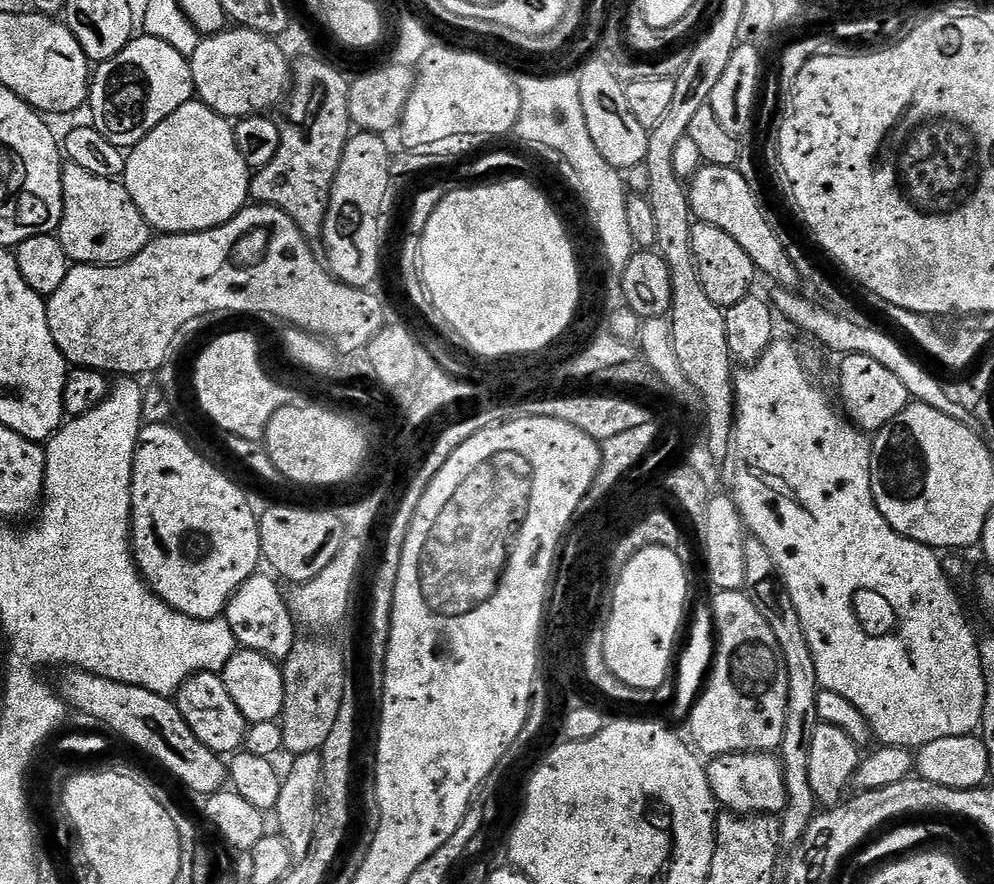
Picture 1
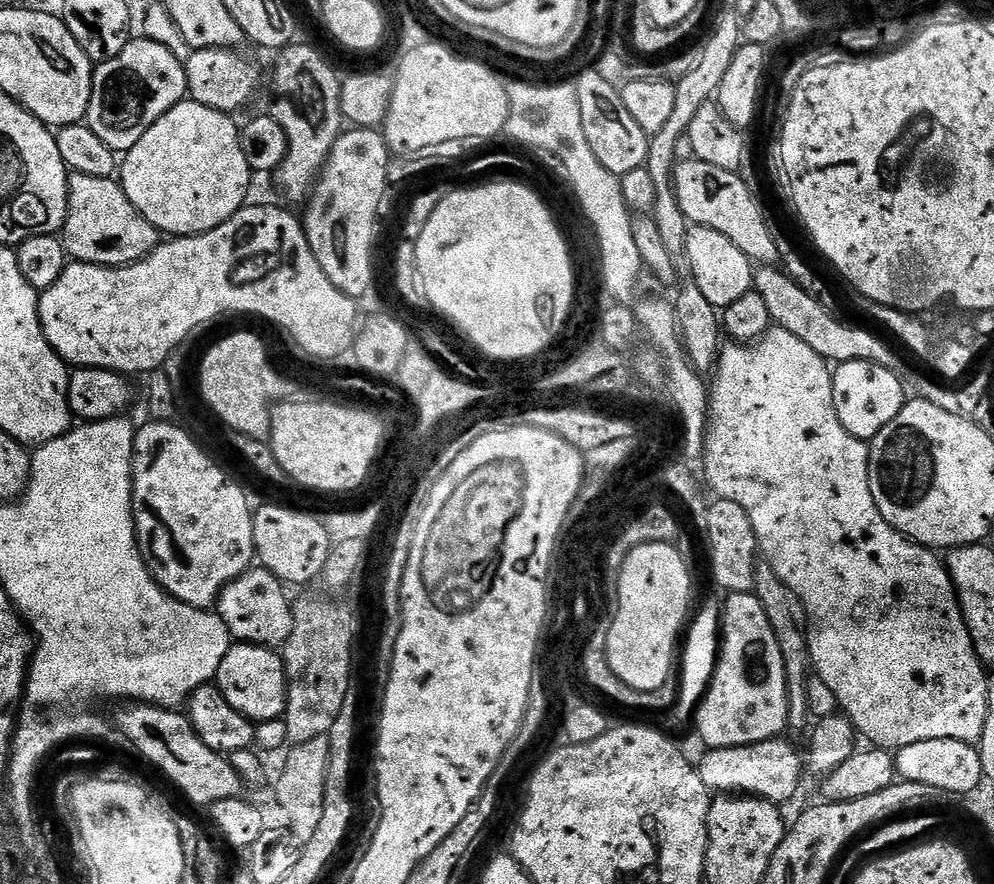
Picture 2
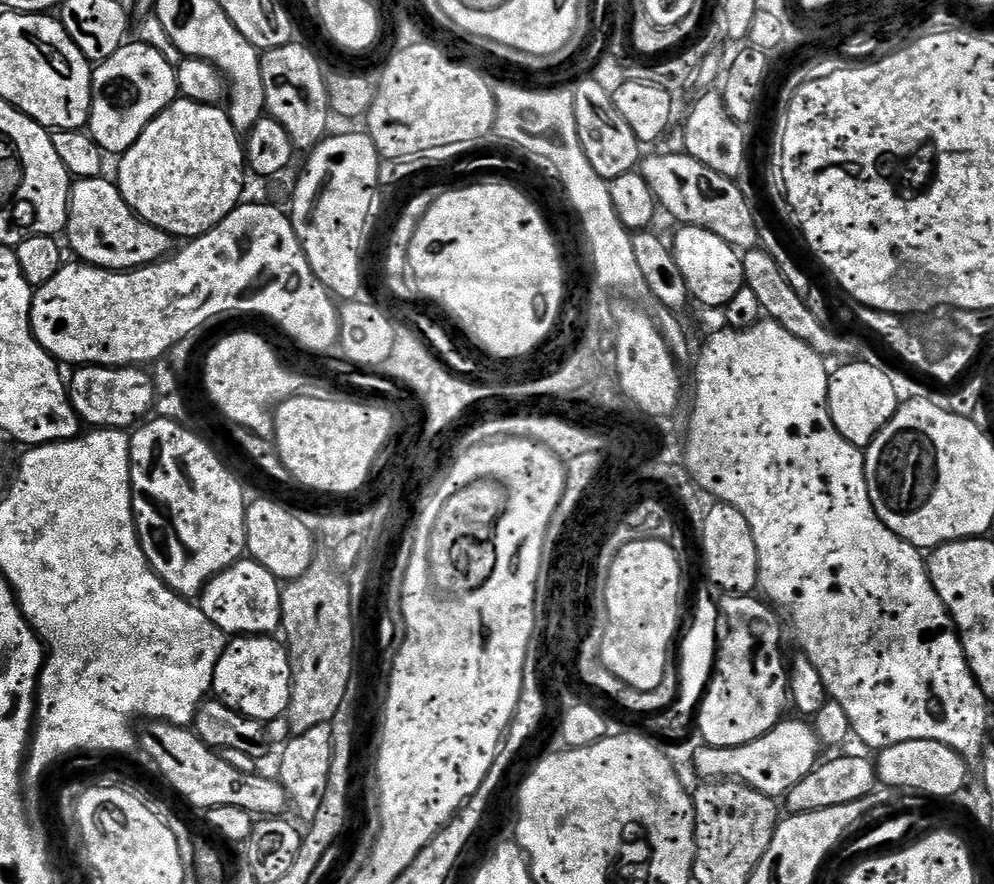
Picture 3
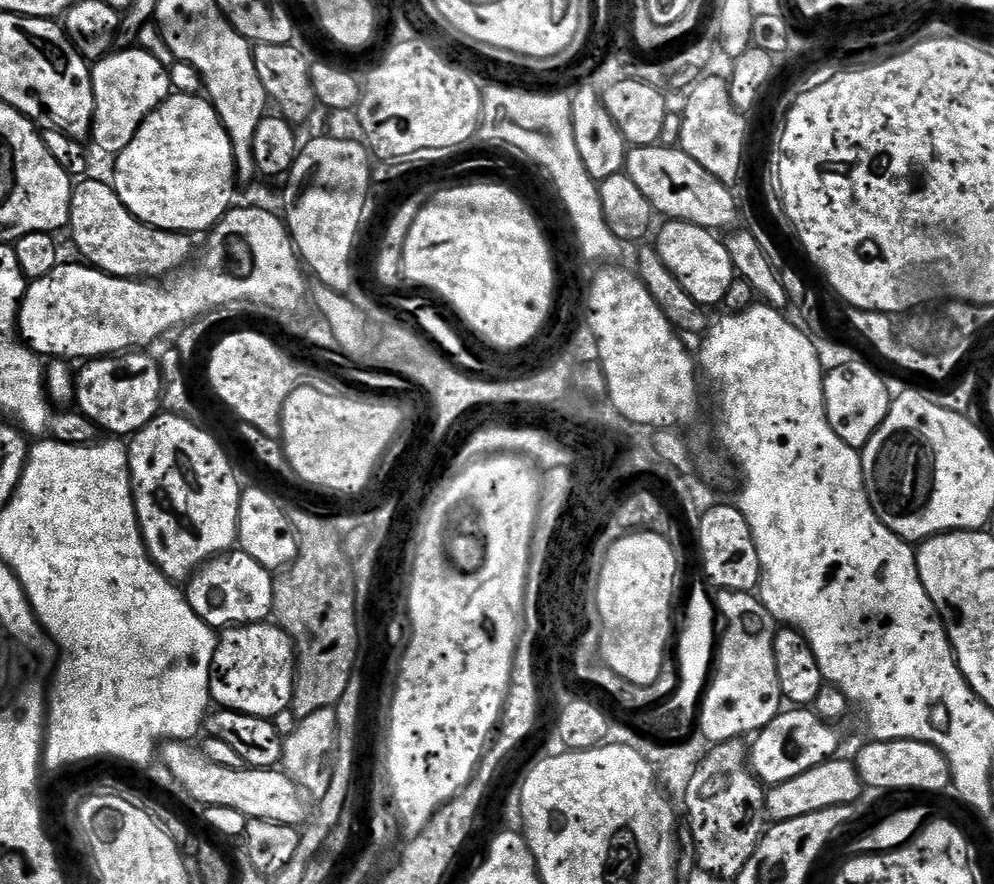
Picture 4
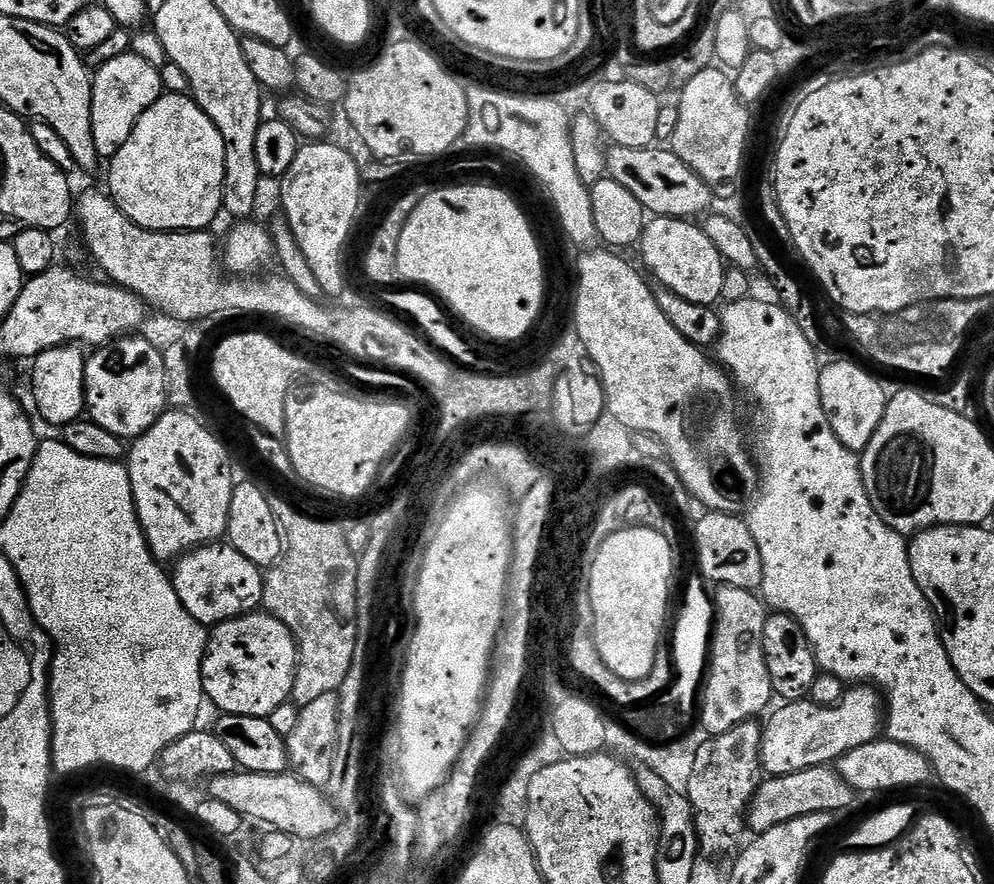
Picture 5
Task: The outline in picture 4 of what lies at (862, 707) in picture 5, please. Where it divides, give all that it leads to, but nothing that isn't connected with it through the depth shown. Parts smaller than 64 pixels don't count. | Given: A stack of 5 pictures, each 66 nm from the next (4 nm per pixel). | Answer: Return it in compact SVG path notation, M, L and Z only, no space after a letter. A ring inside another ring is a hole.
M789 707L775 716L762 731L755 733L750 744L750 767L756 779L765 786L790 782L790 778L798 778L798 774L806 774L814 766L818 766L823 760L831 760L837 755L840 748L840 736L835 732L829 721L816 715L815 711L808 708Z

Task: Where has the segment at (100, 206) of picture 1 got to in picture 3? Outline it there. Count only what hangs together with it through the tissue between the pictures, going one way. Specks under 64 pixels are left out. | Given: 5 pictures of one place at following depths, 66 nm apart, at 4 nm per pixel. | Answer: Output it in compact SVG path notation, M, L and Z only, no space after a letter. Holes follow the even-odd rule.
M99 175L89 180L77 179L71 185L68 193L67 247L72 247L83 263L93 264L95 268L111 268L113 272L145 268L163 260L173 247L173 237L141 220L140 215L124 201L119 187L111 179L104 179L103 175Z

